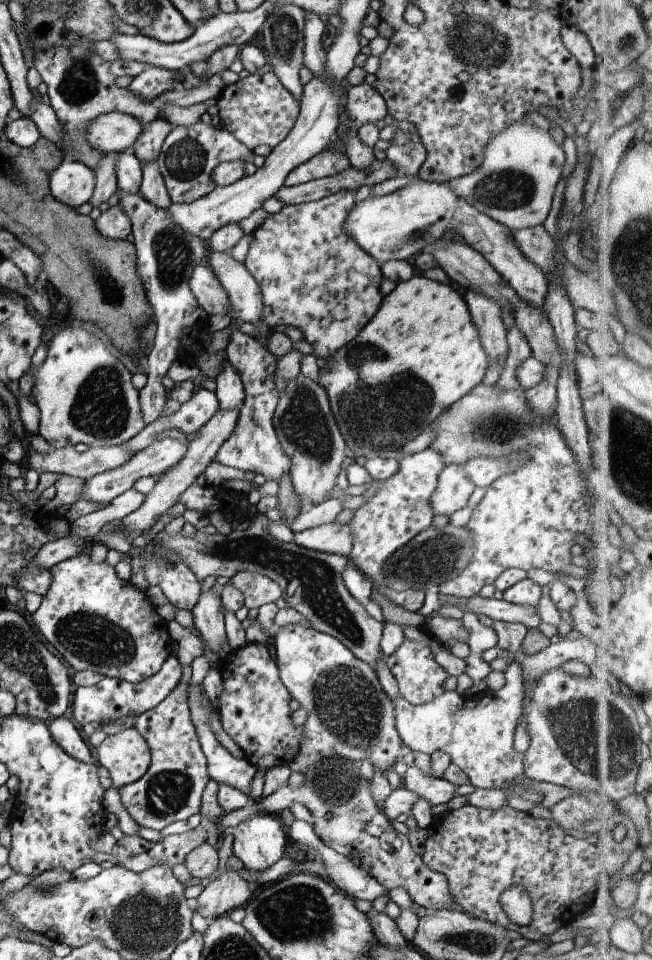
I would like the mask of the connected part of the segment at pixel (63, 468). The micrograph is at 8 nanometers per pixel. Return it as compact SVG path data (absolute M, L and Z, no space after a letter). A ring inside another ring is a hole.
M127 444L111 447L90 447L85 452L78 452L72 445L68 445L64 448L52 448L46 453L35 451L34 454L28 456L27 464L29 464L30 469L34 469L38 473L57 472L87 481L94 475L105 473L107 470L124 464L134 454L136 453L133 453L127 448Z

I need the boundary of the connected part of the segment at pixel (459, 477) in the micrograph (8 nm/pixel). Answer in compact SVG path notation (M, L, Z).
M465 464L446 465L440 473L436 488L431 496L433 514L450 516L467 506L468 498L477 487L465 474Z

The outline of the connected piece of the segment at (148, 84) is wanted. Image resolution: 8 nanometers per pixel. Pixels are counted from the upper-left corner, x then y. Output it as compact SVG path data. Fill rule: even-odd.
M153 67L136 75L128 88L141 99L154 99L164 91L172 91L175 84L175 72L162 67Z

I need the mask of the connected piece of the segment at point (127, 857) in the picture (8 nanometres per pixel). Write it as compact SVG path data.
M202 826L181 830L179 835L168 835L157 843L140 835L124 835L117 841L114 854L120 866L141 873L144 869L164 865L172 869L185 862L191 850L205 842L207 832Z

